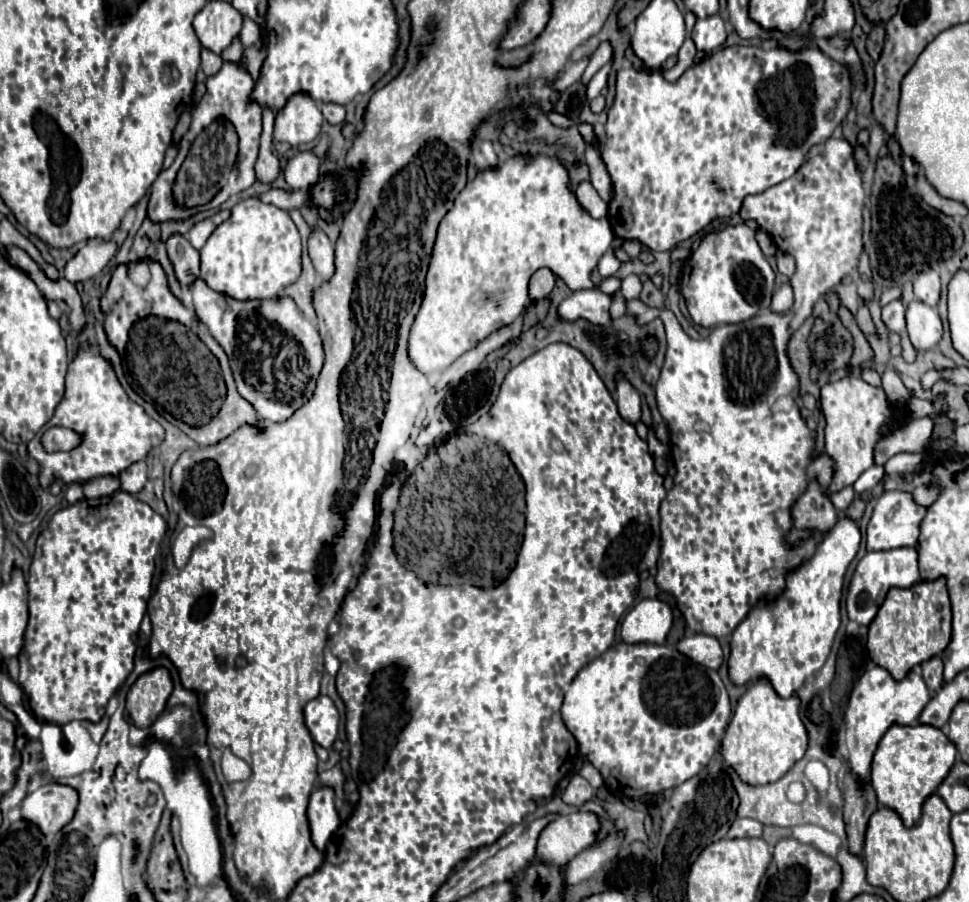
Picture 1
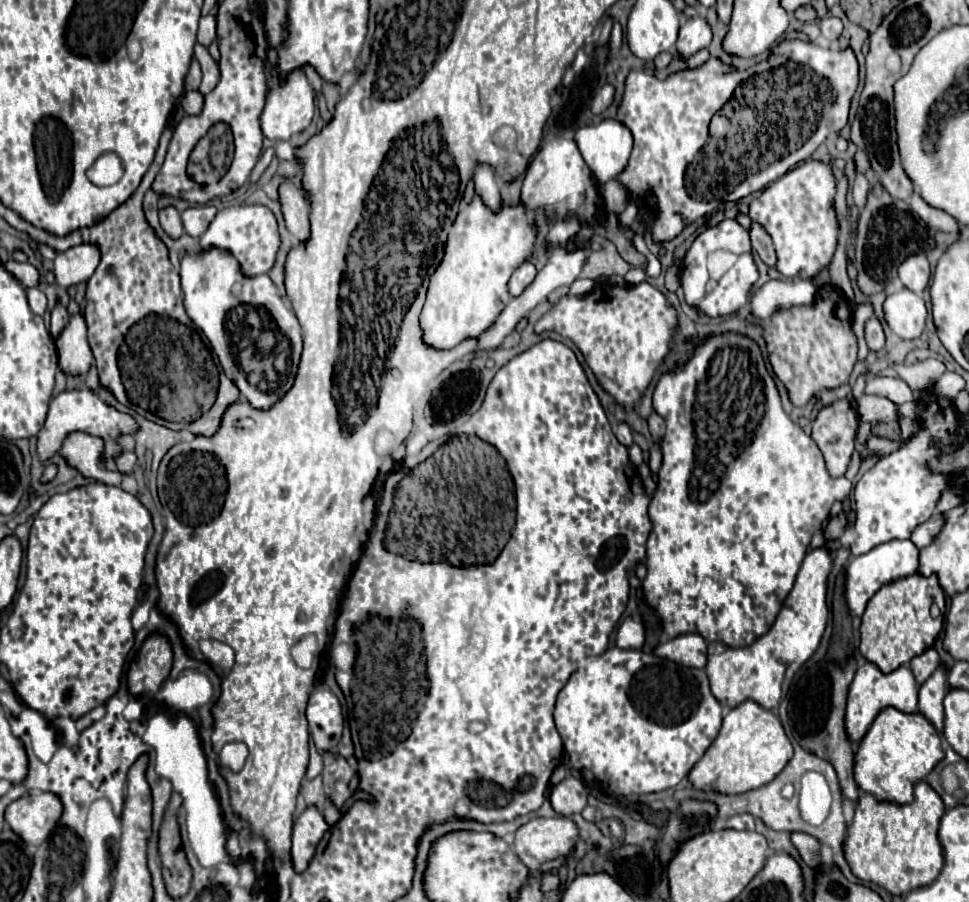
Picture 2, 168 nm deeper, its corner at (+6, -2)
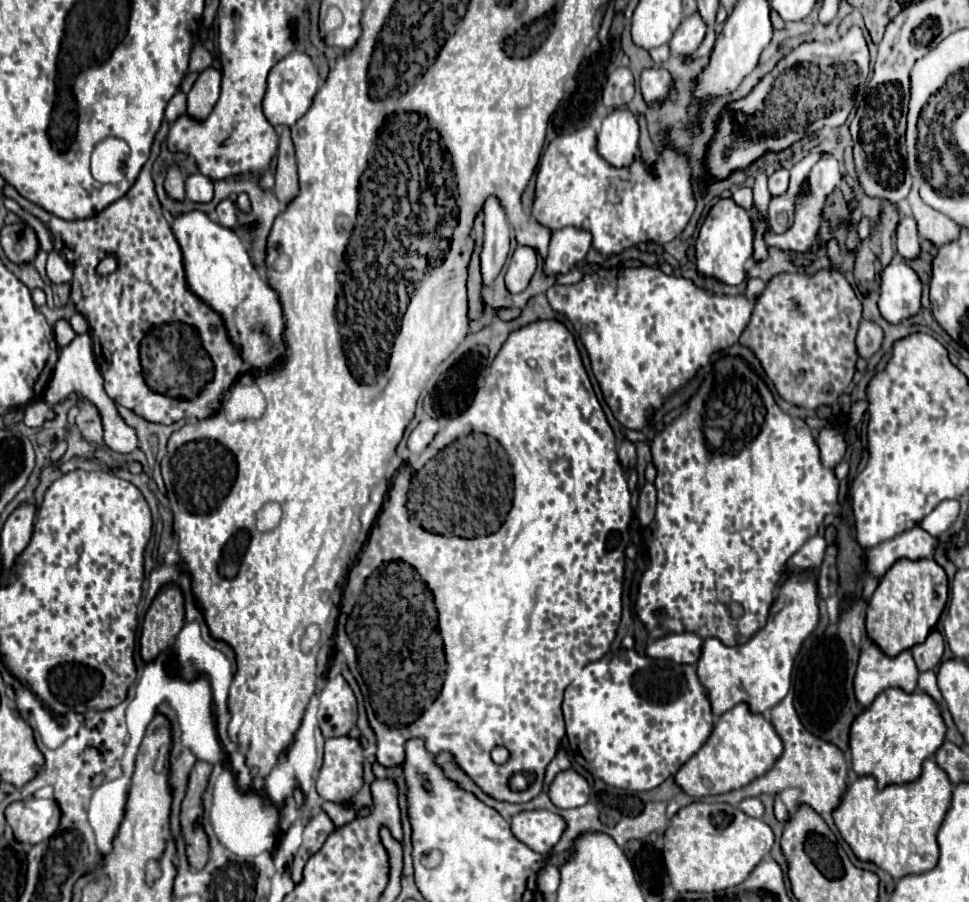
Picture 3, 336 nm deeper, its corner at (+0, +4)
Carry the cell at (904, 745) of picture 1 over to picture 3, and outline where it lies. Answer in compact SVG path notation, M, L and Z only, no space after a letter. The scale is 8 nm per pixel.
M888 688L876 696L870 708L866 708L850 728L850 754L852 766L858 776L874 776L878 788L890 784L914 782L924 760L932 758L942 746L946 726L938 704L924 692L906 694L898 688Z

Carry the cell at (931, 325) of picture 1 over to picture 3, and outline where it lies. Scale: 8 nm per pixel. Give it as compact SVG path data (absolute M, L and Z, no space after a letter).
M902 260L884 268L880 286L880 312L890 324L916 316L922 308L922 282L918 274Z

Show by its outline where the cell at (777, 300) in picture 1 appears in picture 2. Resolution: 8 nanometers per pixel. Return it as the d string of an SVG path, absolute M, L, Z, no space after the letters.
M770 280L750 298L754 316L768 320L774 310L812 304L818 288L810 280Z

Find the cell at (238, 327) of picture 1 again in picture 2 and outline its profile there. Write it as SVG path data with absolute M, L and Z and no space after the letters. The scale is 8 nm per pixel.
M222 248L186 252L180 258L180 288L192 322L206 334L224 374L254 408L270 408L294 384L302 332L294 312L282 302L266 276L244 276L240 264Z

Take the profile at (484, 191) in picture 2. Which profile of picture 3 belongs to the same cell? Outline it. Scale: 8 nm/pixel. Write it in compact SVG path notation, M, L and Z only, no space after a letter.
M488 196L484 202L484 246L480 254L482 282L490 286L504 266L510 246L510 224L506 210L496 196Z

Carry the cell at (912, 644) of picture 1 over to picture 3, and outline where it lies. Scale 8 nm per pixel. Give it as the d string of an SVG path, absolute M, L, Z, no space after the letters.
M898 560L880 580L868 602L866 628L870 640L888 656L898 656L916 644L922 644L934 630L948 598L946 572L934 560Z

